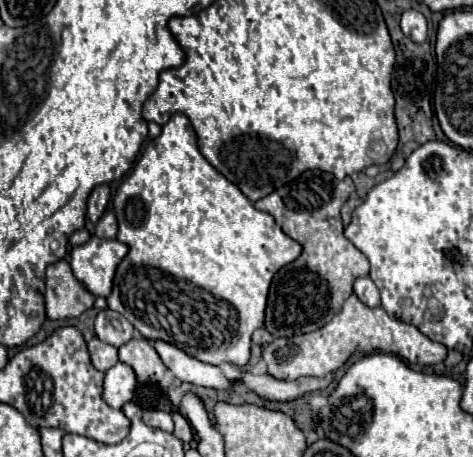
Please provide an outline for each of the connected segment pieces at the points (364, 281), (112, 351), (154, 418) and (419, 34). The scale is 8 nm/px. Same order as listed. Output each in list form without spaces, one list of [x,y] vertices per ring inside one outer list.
[[[363,276],[363,278],[357,278],[355,284],[353,284],[353,292],[359,296],[361,302],[365,302],[367,306],[371,308],[377,308],[381,306],[381,300],[379,300],[379,290],[377,286],[373,284],[373,280],[369,276]]]
[[[97,336],[87,342],[87,348],[89,348],[91,364],[93,364],[93,368],[99,370],[99,372],[105,372],[105,370],[109,370],[113,364],[119,362],[119,360],[117,360],[117,348],[113,348],[113,346],[97,340]]]
[[[145,410],[143,412],[143,422],[151,428],[159,428],[165,432],[173,432],[173,420],[169,412],[161,412],[161,410]]]
[[[405,10],[401,16],[401,30],[415,44],[421,44],[427,38],[427,20],[417,10]]]

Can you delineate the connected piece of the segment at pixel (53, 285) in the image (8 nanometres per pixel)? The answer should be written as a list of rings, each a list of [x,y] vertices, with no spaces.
[[[67,260],[49,264],[45,274],[45,308],[51,320],[79,316],[93,306],[95,296],[83,286],[83,282],[73,276]]]

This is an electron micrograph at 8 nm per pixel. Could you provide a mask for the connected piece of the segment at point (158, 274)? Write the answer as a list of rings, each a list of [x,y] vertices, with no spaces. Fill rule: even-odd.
[[[175,114],[163,128],[161,134],[151,140],[147,144],[147,148],[143,150],[139,162],[135,164],[135,168],[131,170],[131,174],[119,184],[115,198],[113,198],[113,210],[119,222],[119,232],[117,232],[117,240],[125,242],[129,246],[127,256],[119,262],[117,272],[115,272],[115,280],[113,280],[113,290],[107,296],[107,304],[111,310],[119,312],[121,316],[125,316],[133,328],[149,342],[155,340],[163,340],[167,344],[173,344],[177,348],[181,348],[185,354],[207,362],[207,364],[221,364],[221,362],[229,362],[235,364],[239,368],[243,368],[249,360],[249,348],[251,348],[251,334],[263,326],[263,318],[265,318],[265,302],[267,302],[267,294],[269,294],[269,286],[271,280],[275,276],[275,272],[293,262],[299,254],[301,254],[301,244],[297,244],[293,238],[285,236],[281,232],[281,228],[275,224],[273,216],[267,212],[261,212],[253,206],[253,202],[247,200],[247,196],[233,184],[229,182],[221,172],[217,172],[199,152],[197,148],[197,138],[193,132],[193,126],[189,124],[189,120],[183,114]]]

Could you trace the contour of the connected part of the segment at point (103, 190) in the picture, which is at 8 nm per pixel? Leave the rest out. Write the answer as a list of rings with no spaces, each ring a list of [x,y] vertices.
[[[99,184],[93,188],[93,192],[89,194],[89,202],[87,202],[87,216],[91,222],[97,222],[101,218],[101,214],[105,212],[109,202],[109,186],[107,184]]]

